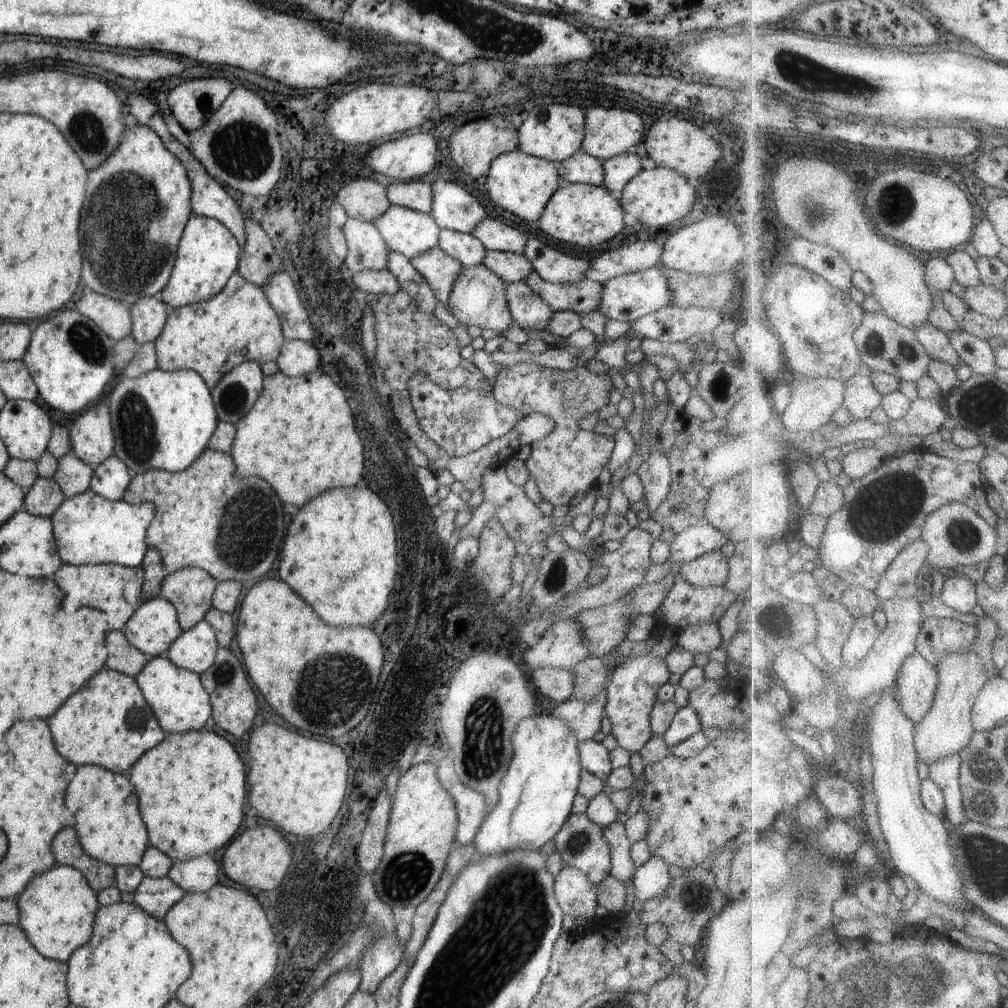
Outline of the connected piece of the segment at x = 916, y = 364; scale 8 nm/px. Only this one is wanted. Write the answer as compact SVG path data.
M886 312L867 313L862 326L856 331L855 339L859 344L866 368L871 371L892 374L903 381L915 384L931 372L933 356L922 344L915 329L900 324Z

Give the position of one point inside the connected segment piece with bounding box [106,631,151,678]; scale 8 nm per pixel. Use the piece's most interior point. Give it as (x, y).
(124, 658)

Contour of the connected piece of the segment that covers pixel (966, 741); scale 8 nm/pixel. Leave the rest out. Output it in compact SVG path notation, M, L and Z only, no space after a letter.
M972 646L966 654L952 654L942 658L944 664L940 664L940 688L936 694L936 704L930 716L926 716L920 724L917 724L916 742L919 756L928 764L934 764L940 758L948 758L952 754L961 754L972 744L972 738L976 734L974 724L974 708L978 702L980 693L990 682L988 670L984 668L982 658L976 652L976 646Z

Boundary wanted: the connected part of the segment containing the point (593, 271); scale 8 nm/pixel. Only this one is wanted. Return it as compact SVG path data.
M636 241L629 246L604 252L590 263L584 279L604 284L626 273L645 271L661 262L664 247L656 242Z

